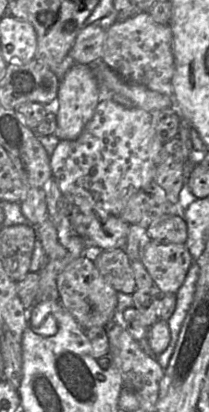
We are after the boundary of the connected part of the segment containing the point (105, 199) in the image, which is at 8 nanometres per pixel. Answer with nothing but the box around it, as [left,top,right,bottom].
[50,97,163,215]

